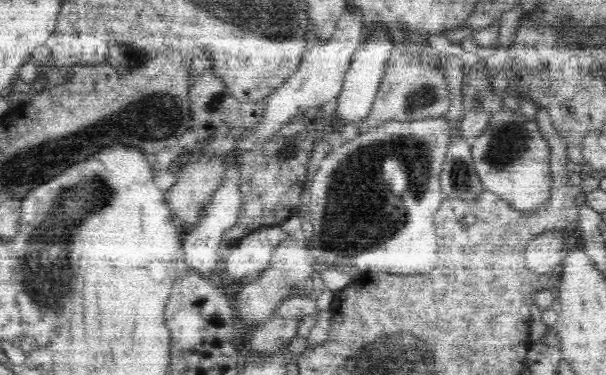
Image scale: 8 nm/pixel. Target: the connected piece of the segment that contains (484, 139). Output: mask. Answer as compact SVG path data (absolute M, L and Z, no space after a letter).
M502 106L501 110L493 113L487 127L474 138L471 143L472 160L477 175L486 191L493 192L494 196L502 197L511 207L520 212L534 212L540 210L552 192L552 175L550 175L550 145L544 139L536 116L527 118L524 113L513 112Z

